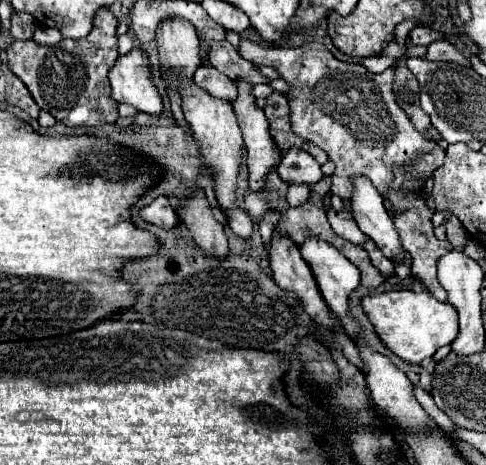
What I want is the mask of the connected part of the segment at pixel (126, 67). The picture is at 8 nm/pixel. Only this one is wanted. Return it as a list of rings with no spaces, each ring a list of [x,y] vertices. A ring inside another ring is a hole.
[[[135,47],[117,57],[109,71],[109,83],[115,101],[129,103],[149,115],[159,115],[163,111],[163,99],[153,83],[149,57],[143,49]]]

